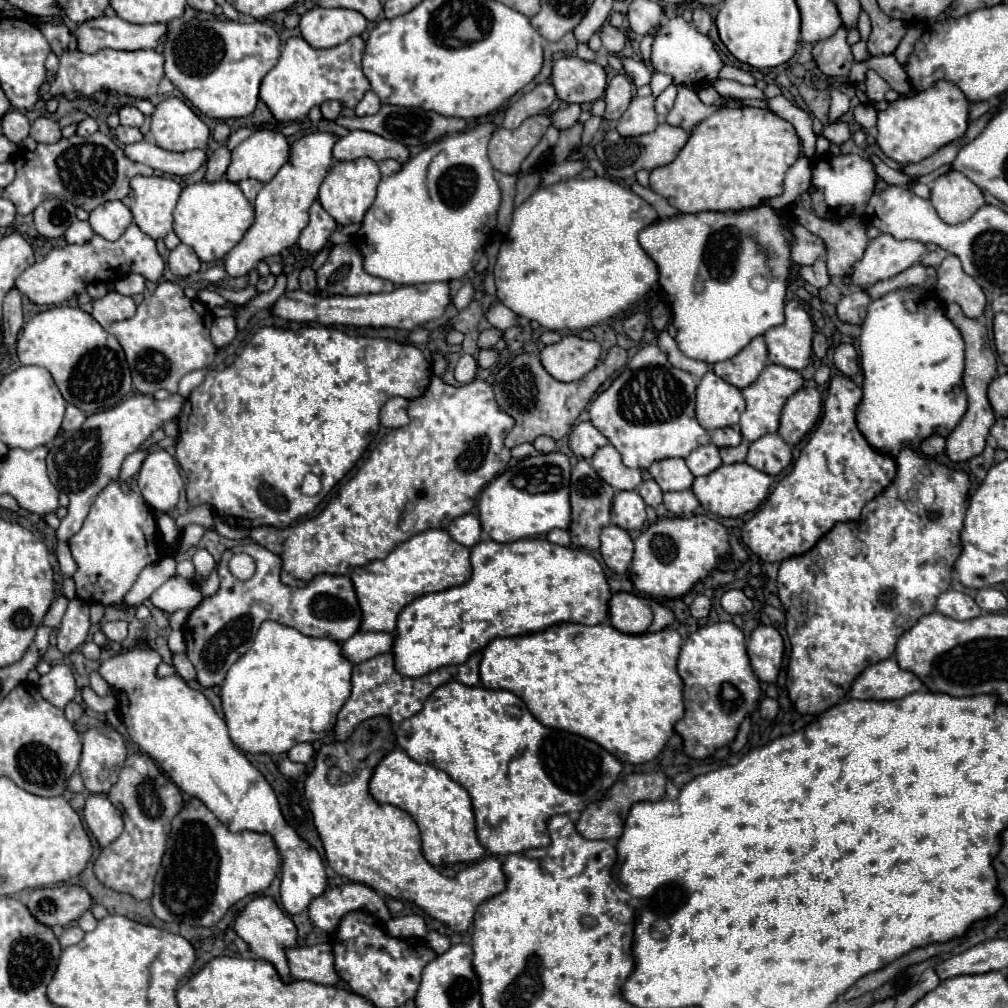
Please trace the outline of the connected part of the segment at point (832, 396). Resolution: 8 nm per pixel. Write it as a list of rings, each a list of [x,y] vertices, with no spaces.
[[[833,376],[829,382],[827,398],[823,404],[823,418],[817,424],[817,428],[811,432],[809,442],[803,446],[797,462],[793,464],[793,470],[775,486],[773,494],[767,498],[767,502],[761,506],[761,510],[745,522],[741,530],[743,542],[765,562],[781,562],[787,556],[799,556],[807,550],[811,550],[817,540],[827,534],[837,522],[851,522],[861,516],[863,506],[873,500],[891,480],[895,478],[895,460],[889,454],[883,454],[875,450],[861,430],[857,428],[855,412],[859,402],[863,400],[863,392],[859,386],[847,378],[847,376]]]

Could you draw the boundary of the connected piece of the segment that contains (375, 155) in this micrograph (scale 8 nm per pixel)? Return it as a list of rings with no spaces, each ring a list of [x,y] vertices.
[[[353,130],[347,136],[339,138],[333,146],[333,158],[339,162],[357,160],[363,156],[373,158],[375,162],[393,158],[405,164],[409,160],[409,150],[395,140],[387,140],[379,134],[365,132],[365,130]]]

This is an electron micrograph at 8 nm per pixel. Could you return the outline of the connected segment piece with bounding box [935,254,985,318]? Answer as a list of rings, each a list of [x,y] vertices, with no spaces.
[[[949,254],[937,268],[937,298],[943,304],[955,302],[961,306],[965,316],[979,318],[985,310],[985,294],[981,286],[963,272],[957,256]]]

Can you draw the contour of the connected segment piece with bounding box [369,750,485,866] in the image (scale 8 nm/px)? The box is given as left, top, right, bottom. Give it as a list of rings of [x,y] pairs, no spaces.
[[[393,750],[373,770],[369,794],[379,804],[393,804],[415,818],[421,830],[423,856],[429,864],[443,866],[457,862],[477,862],[485,856],[485,848],[479,844],[475,834],[471,798],[467,790],[451,780],[443,770],[431,764],[419,764],[403,750]]]

